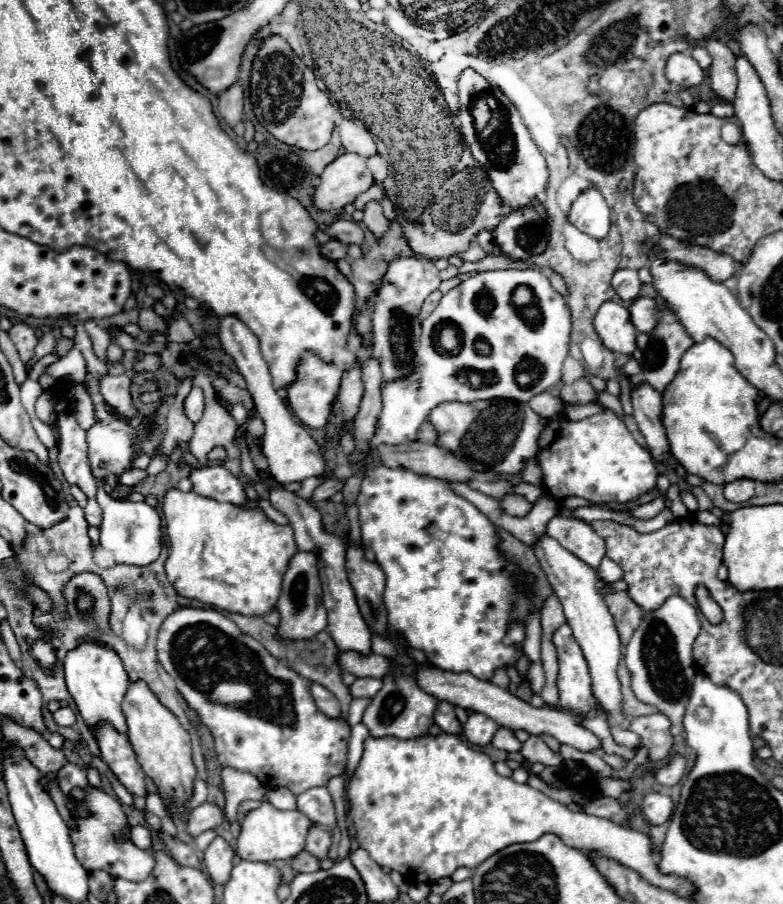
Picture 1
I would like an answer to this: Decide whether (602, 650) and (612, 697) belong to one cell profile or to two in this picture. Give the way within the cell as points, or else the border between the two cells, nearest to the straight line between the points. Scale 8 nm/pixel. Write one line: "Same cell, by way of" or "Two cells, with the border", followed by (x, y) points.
Same cell, by way of (604, 674)

